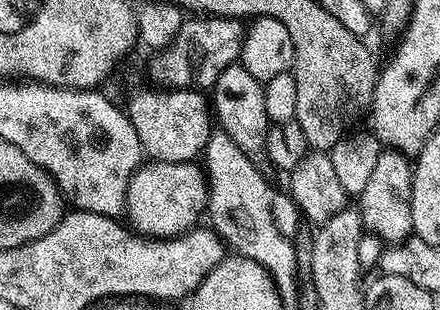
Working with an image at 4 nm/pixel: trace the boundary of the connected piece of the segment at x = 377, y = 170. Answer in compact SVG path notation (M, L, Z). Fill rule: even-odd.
M385 147L379 154L374 170L370 173L358 195L363 231L385 242L399 242L413 235L412 230L412 169L409 157L395 148Z

